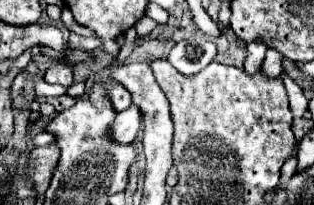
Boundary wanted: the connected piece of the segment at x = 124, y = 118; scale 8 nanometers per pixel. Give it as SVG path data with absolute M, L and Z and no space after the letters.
M132 104L132 106L126 108L124 112L120 112L118 118L114 120L114 126L110 126L112 138L114 138L116 142L122 142L122 144L132 142L134 136L138 134L138 130L140 130L142 120L144 120L144 118L142 118L142 112L138 110L138 106Z

